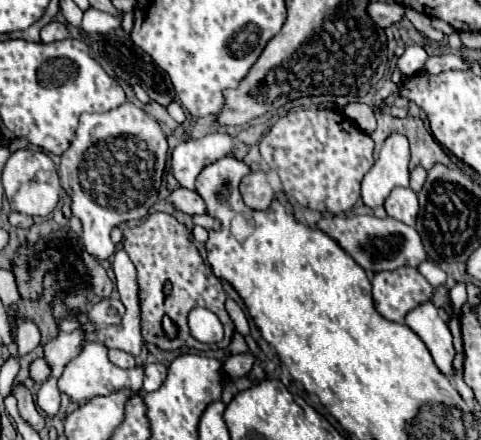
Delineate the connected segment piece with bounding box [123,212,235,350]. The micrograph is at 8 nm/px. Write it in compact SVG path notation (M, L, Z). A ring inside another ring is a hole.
M153 212L143 222L123 230L123 250L129 254L131 262L137 270L139 284L139 302L141 302L141 332L143 338L161 350L179 350L179 348L195 348L199 350L199 342L191 336L187 316L193 308L203 306L213 310L225 328L225 338L219 342L219 348L227 348L233 336L233 322L225 312L225 290L221 282L213 276L211 268L203 262L199 250L187 236L187 228L179 224L171 214ZM165 282L171 284L171 292L165 294ZM167 296L167 310L165 310ZM161 316L171 316L179 324L179 336L175 340L167 340L161 330Z

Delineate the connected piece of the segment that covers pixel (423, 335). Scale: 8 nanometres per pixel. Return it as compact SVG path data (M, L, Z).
M433 302L421 304L419 308L411 310L405 316L405 324L425 342L429 348L435 366L449 378L453 380L455 376L455 350L453 350L453 338L447 328L447 324L439 318L437 308Z

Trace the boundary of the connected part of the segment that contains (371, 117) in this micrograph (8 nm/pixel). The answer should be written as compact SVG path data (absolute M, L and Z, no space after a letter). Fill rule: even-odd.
M349 102L349 104L345 106L343 114L345 114L349 120L353 120L359 128L363 128L363 132L367 132L367 134L371 134L371 132L375 130L375 126L377 126L377 122L375 122L375 112L373 112L373 108L371 108L369 104Z

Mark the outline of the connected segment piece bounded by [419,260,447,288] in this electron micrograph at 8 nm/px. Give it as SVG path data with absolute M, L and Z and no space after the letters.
M425 260L423 264L419 264L419 272L433 284L433 288L443 284L445 278L447 278L447 274L435 262L431 262L431 260Z

